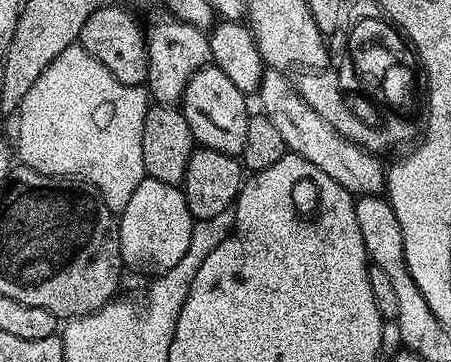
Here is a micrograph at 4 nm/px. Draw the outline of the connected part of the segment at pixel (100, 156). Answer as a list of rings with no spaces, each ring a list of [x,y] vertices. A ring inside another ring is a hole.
[[[75,44],[68,47],[64,52],[60,52],[60,56],[56,56],[52,60],[52,64],[48,64],[48,68],[44,68],[44,72],[40,72],[36,84],[32,84],[32,88],[28,88],[28,96],[24,96],[22,109],[17,111],[16,114],[16,119],[18,118],[17,157],[18,154],[22,157],[19,158],[21,165],[44,168],[47,174],[81,176],[85,178],[101,194],[107,208],[115,216],[121,215],[122,210],[128,208],[128,200],[132,200],[132,192],[136,192],[136,188],[142,183],[146,173],[146,169],[144,168],[144,152],[142,151],[142,137],[144,136],[144,120],[146,119],[147,109],[148,94],[142,86],[126,86],[120,80],[116,80],[116,76],[112,76],[112,72],[108,72],[108,68],[104,68],[104,64],[97,62],[80,44]]]

